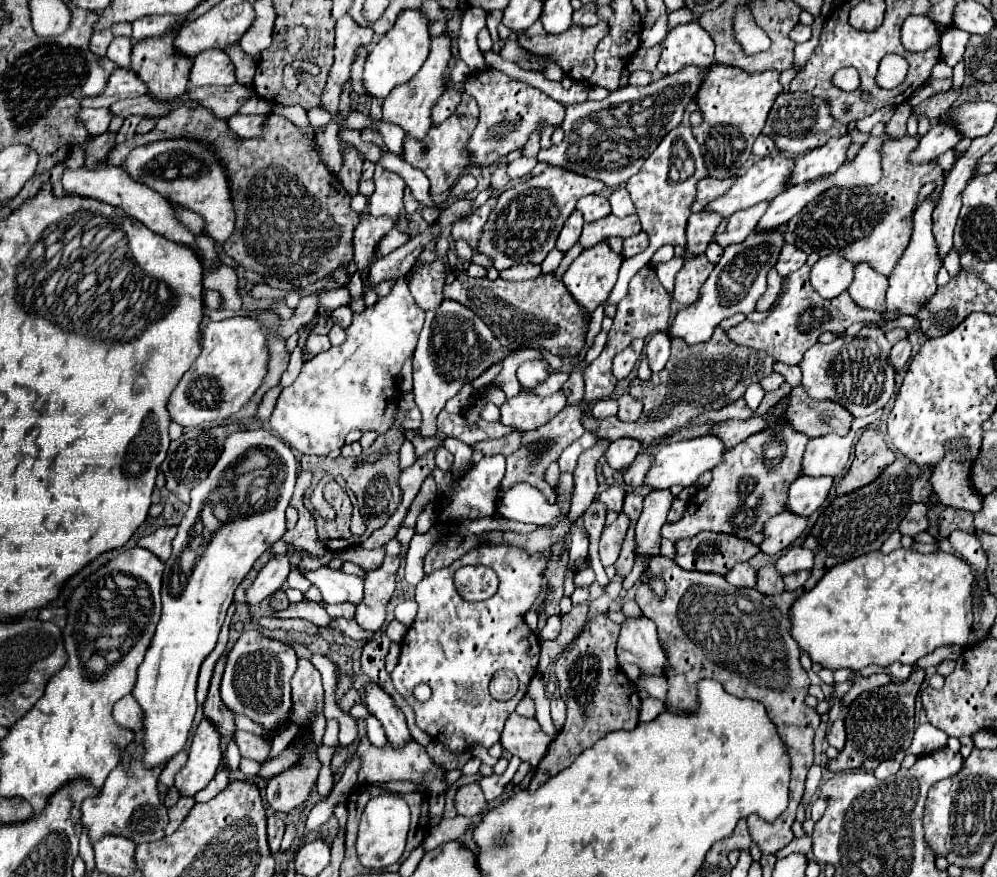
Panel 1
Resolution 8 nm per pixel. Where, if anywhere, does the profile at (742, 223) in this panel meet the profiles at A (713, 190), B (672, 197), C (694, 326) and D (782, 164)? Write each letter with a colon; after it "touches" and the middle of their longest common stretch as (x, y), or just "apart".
A: apart
B: apart
C: touches (739, 242)
D: touches (748, 208)

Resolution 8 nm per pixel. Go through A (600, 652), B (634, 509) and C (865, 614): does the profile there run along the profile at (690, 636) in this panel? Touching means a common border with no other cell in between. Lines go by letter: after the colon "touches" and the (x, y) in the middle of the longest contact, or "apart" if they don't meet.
A: apart
B: apart
C: touches (791, 634)

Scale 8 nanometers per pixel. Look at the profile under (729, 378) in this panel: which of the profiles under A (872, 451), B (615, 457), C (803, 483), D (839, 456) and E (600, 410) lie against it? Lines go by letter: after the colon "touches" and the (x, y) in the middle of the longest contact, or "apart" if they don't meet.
A: apart
B: touches (628, 437)
C: apart
D: apart
E: touches (599, 417)

